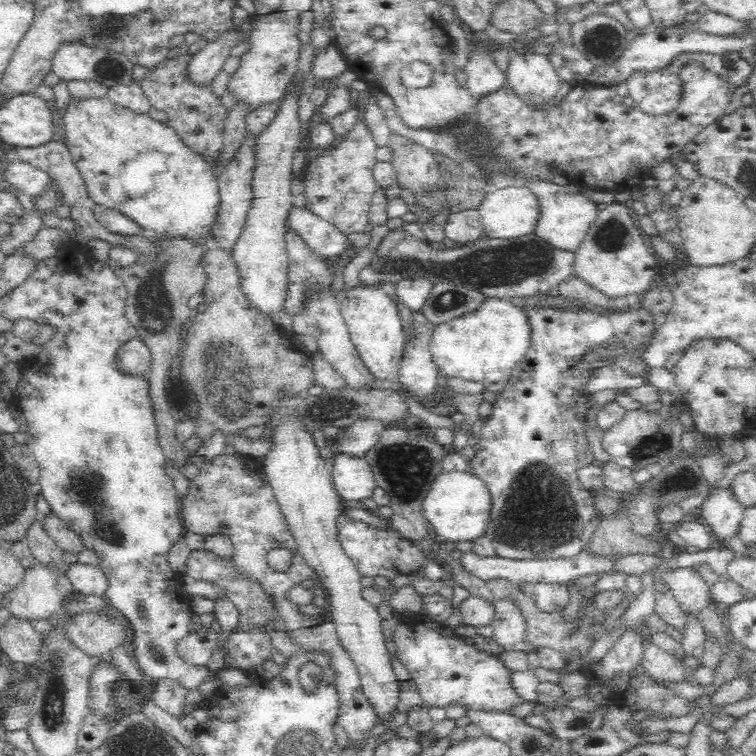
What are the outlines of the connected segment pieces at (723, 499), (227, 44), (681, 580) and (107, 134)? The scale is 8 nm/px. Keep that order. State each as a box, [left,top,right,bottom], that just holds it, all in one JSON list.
[[699,488,745,548],[186,29,239,88],[660,567,713,615],[62,95,219,236]]

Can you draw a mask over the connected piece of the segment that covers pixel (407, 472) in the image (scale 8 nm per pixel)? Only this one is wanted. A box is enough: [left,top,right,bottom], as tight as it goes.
[364,426,443,539]

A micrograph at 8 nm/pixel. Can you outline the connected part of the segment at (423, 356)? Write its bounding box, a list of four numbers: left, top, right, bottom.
[396,311,441,412]

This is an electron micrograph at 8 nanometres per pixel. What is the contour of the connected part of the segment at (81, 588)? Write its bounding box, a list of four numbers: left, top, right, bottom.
[67,563,111,598]

